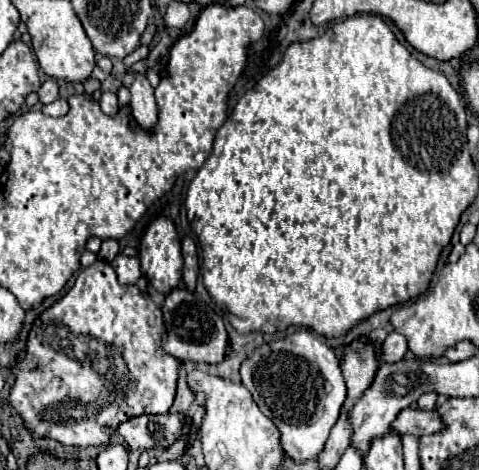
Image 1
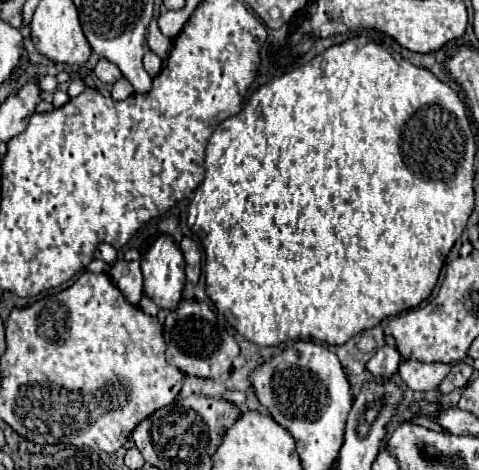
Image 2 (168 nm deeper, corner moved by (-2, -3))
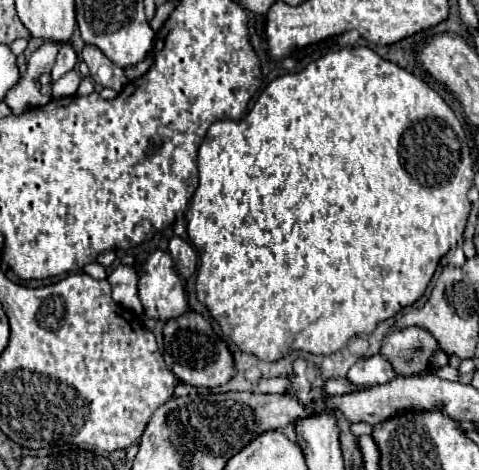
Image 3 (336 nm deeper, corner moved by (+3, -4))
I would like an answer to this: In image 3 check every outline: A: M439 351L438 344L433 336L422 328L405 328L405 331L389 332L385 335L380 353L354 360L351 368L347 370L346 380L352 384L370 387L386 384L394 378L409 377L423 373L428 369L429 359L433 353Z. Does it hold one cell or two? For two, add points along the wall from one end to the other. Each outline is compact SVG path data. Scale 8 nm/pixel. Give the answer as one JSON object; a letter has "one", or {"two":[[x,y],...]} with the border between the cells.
{"A":{"two":[[380,353],[390,364],[401,376]]}}

